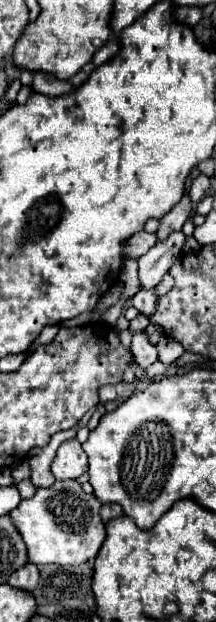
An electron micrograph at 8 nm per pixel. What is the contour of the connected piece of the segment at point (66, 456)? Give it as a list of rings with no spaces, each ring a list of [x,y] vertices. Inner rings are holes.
[[[67,440],[59,446],[51,472],[55,480],[75,480],[87,470],[87,454],[77,440]]]

